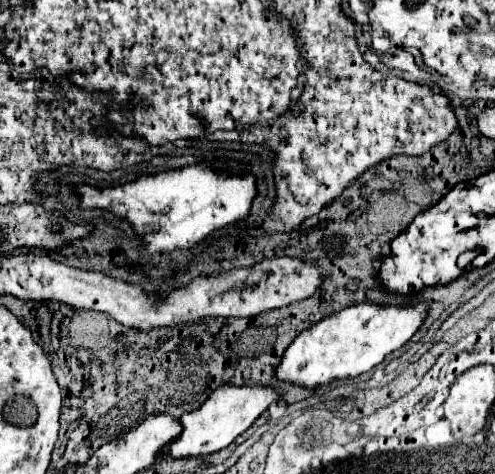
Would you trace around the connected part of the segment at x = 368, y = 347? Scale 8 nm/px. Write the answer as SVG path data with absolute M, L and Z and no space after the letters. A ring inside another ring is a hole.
M356 302L312 324L288 346L282 362L276 368L280 380L296 382L306 388L328 384L336 378L354 378L378 366L386 354L404 346L422 326L428 314L426 302L412 304L376 304Z

